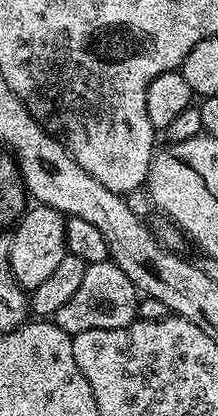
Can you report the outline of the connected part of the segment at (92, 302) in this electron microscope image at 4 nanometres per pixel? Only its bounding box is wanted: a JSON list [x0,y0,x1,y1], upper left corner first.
[53,261,140,337]

